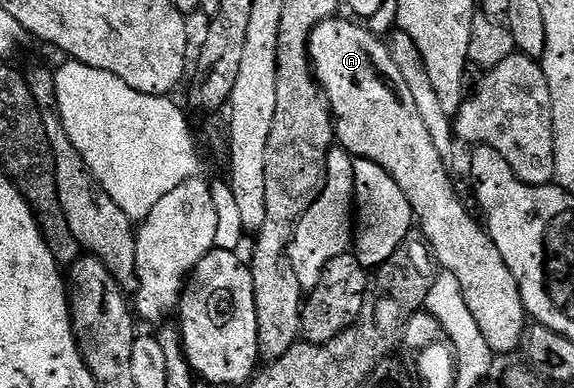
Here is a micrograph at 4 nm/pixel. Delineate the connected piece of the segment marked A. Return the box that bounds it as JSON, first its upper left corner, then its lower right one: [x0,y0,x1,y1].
[309,17,528,356]

